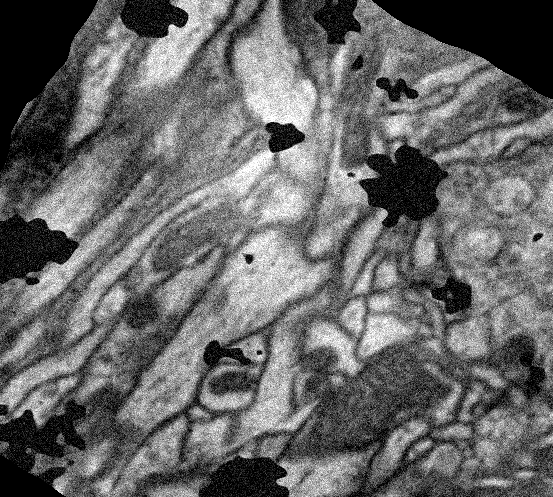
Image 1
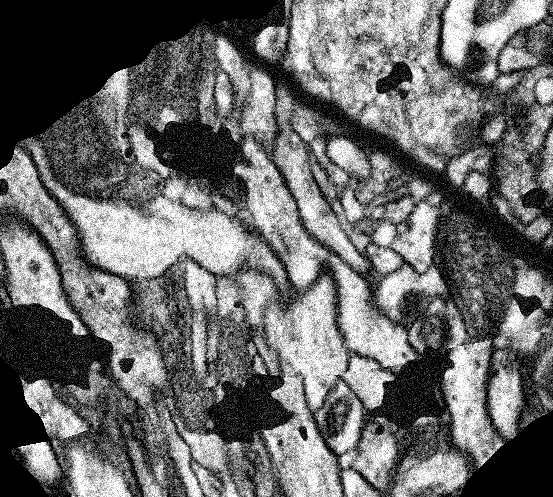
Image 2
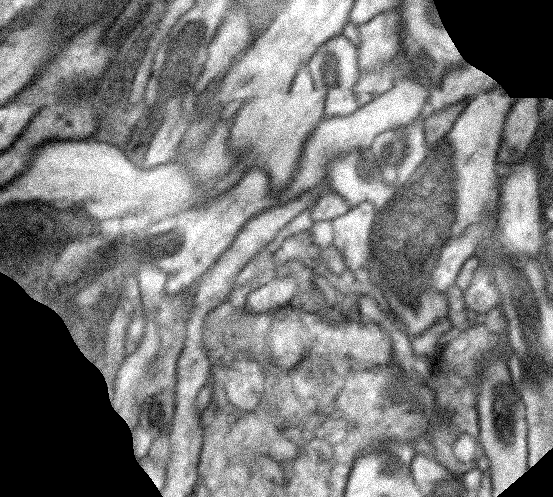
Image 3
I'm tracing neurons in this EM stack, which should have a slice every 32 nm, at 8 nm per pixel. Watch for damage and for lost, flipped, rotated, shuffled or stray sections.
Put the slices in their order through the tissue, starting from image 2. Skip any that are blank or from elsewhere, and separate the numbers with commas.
2, 3, 1

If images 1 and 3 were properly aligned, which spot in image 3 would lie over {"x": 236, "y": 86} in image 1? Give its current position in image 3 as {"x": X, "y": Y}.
{"x": 80, "y": 140}

